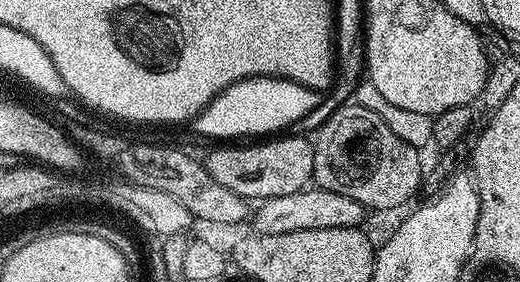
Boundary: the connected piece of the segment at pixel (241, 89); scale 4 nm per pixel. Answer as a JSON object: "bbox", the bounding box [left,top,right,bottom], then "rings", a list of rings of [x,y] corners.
{"bbox":[192,77,320,139],"rings":[[[256,77],[222,90],[197,117],[192,126],[202,137],[222,139],[254,139],[259,135],[278,135],[303,121],[320,100],[319,90],[309,89],[295,81],[280,77]]]}

